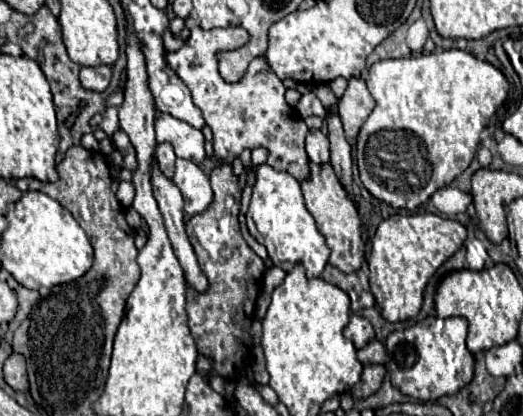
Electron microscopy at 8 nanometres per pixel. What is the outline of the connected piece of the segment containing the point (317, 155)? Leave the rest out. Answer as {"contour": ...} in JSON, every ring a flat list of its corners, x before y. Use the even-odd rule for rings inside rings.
{"contour":[[312,129,306,137,306,153,310,157,312,163,322,165,322,163,330,163,330,149,328,149,328,137,318,131]]}

